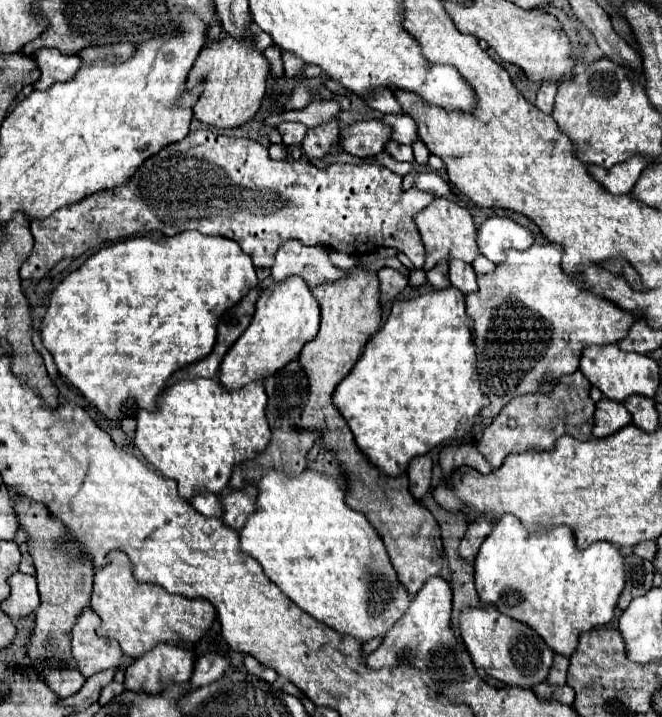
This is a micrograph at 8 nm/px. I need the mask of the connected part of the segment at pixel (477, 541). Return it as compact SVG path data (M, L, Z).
M477 519L475 523L469 523L469 529L459 545L459 557L467 563L473 563L483 539L491 533L491 529L493 529L493 523L487 519Z

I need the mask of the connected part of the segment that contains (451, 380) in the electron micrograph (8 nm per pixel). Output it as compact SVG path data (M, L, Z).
M455 287L429 291L411 301L395 301L387 321L369 339L351 373L333 391L333 405L351 427L357 447L385 475L401 475L415 455L425 455L431 447L449 439L465 437L479 419L479 411L489 405L479 389L471 327L473 319L465 313L465 295Z

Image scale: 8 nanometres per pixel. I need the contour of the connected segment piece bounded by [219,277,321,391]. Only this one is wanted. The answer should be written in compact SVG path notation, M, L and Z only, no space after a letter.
M289 277L283 283L275 283L265 289L257 301L255 315L245 333L235 341L235 345L225 355L219 369L219 383L225 389L239 389L251 381L265 379L277 369L283 369L289 361L295 361L307 341L311 341L319 331L321 309L313 293L301 277Z

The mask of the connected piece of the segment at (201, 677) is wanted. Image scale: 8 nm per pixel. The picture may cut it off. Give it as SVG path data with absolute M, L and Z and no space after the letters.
M215 653L197 659L193 675L189 679L189 687L197 689L197 687L203 687L203 685L217 681L219 677L223 677L227 667L229 667L229 663L221 655L215 655Z

